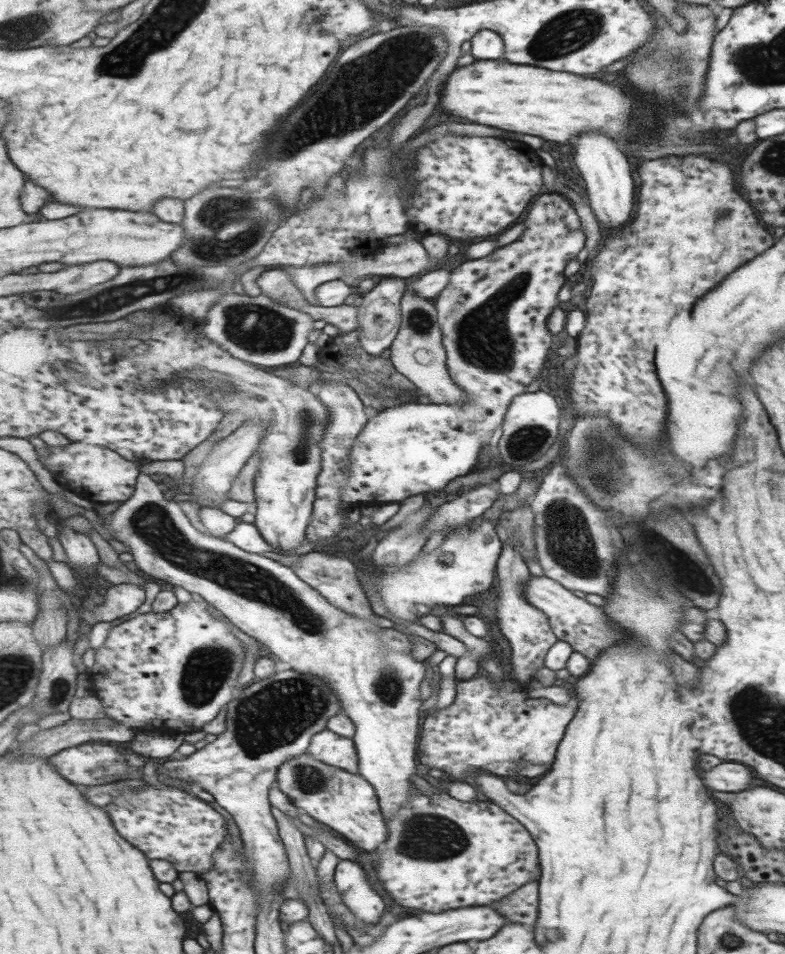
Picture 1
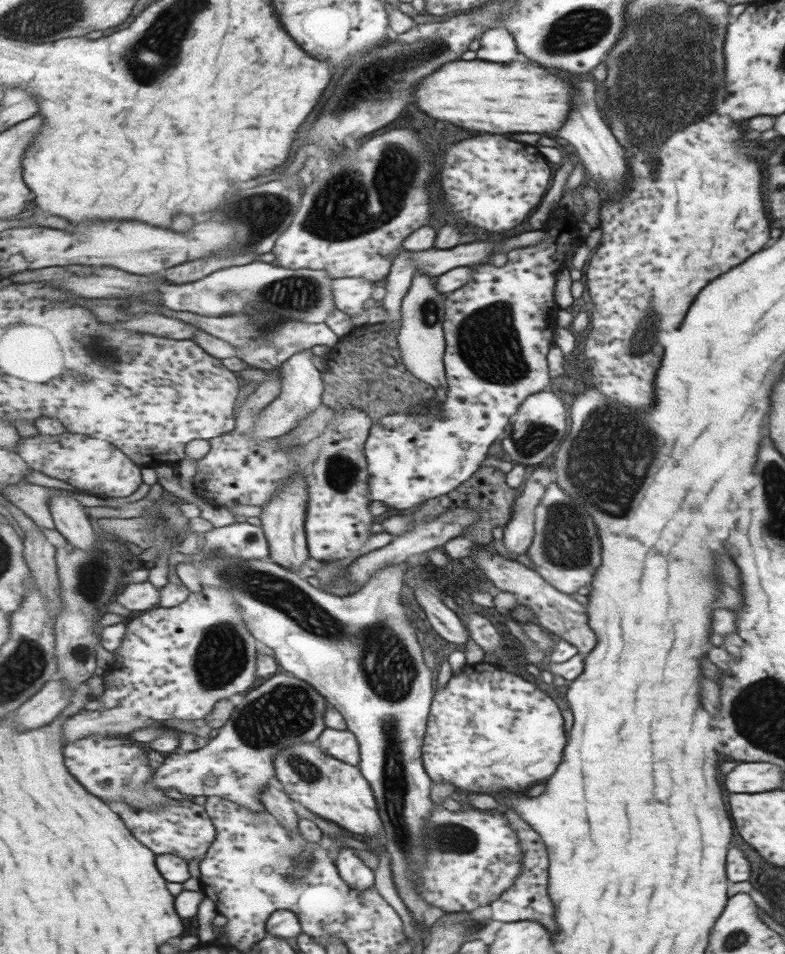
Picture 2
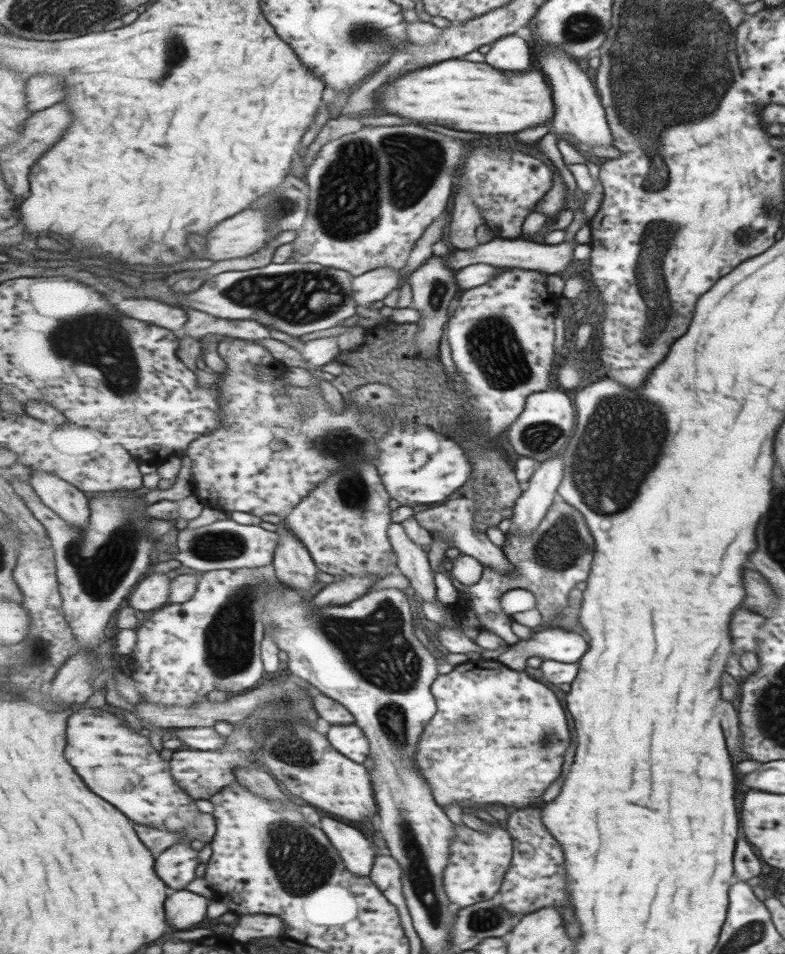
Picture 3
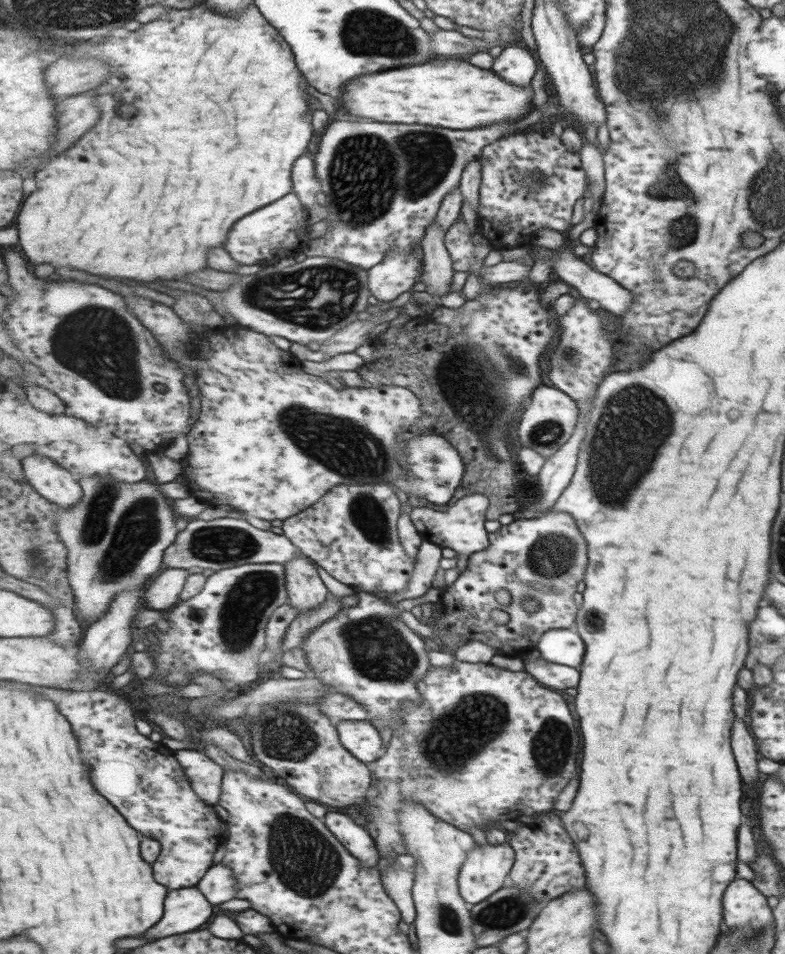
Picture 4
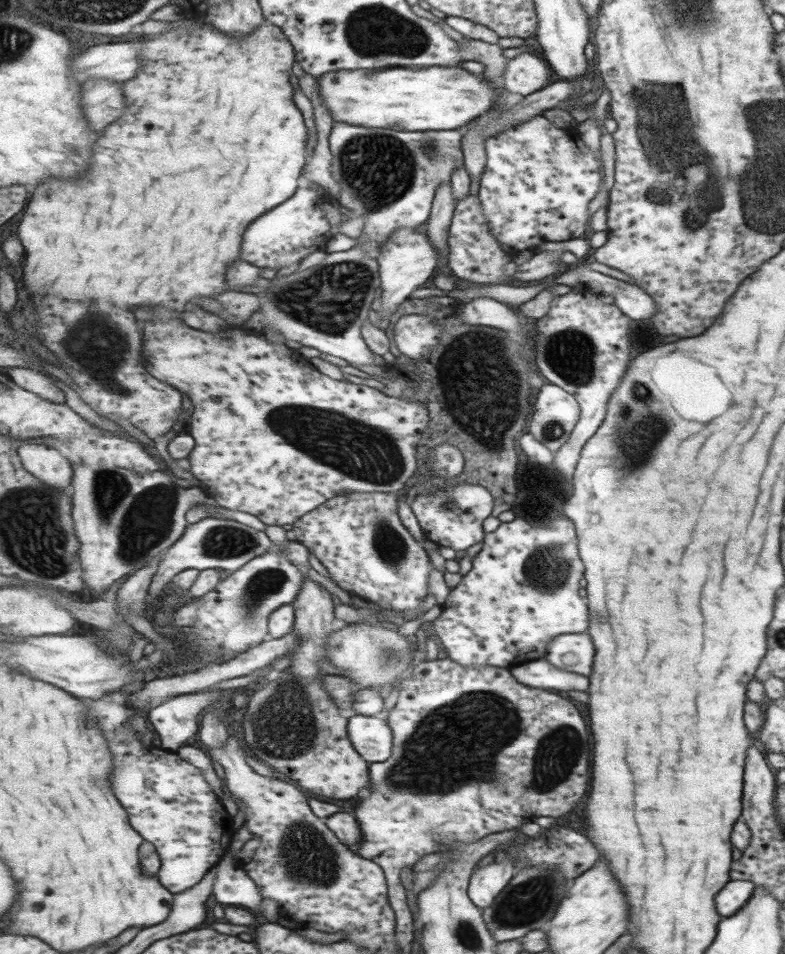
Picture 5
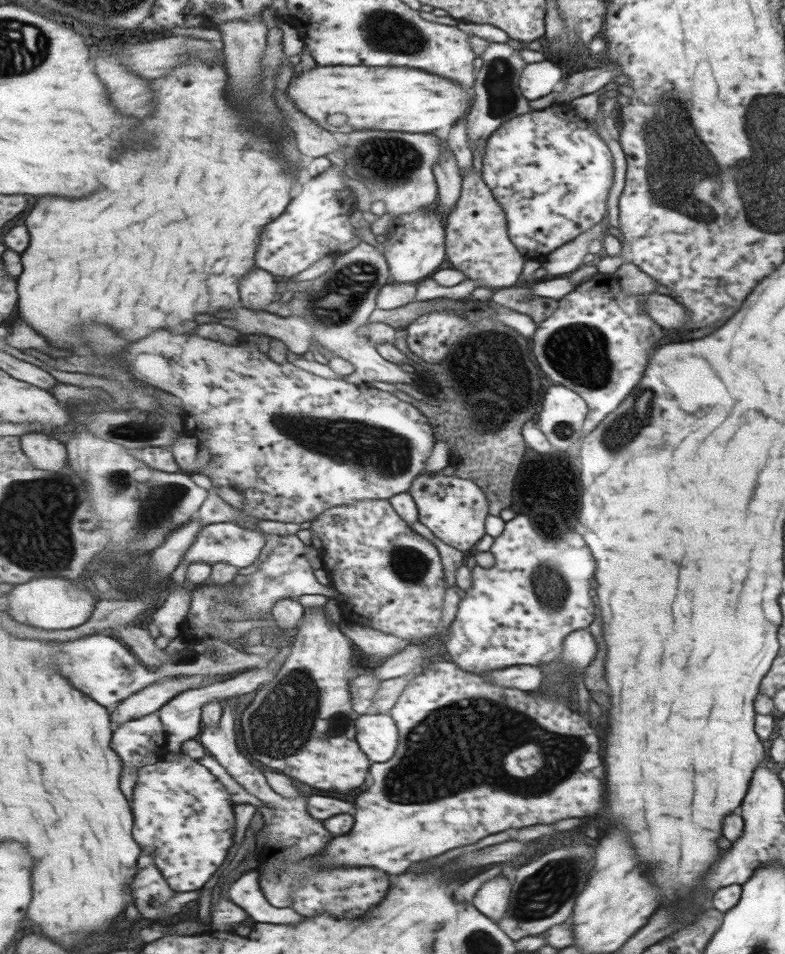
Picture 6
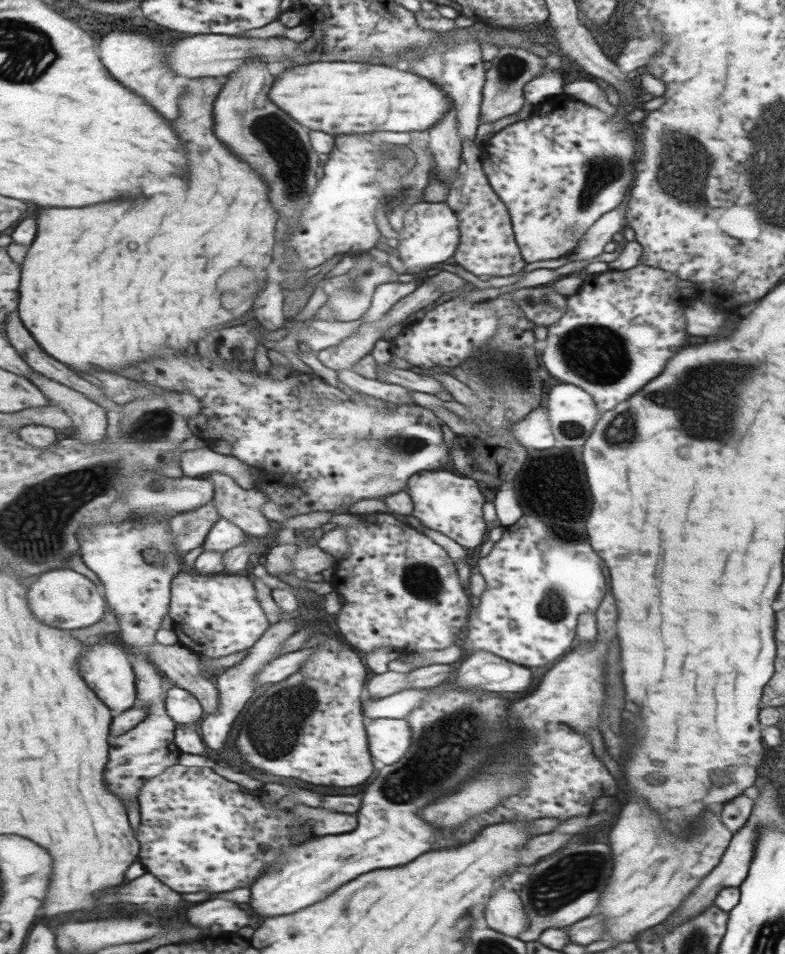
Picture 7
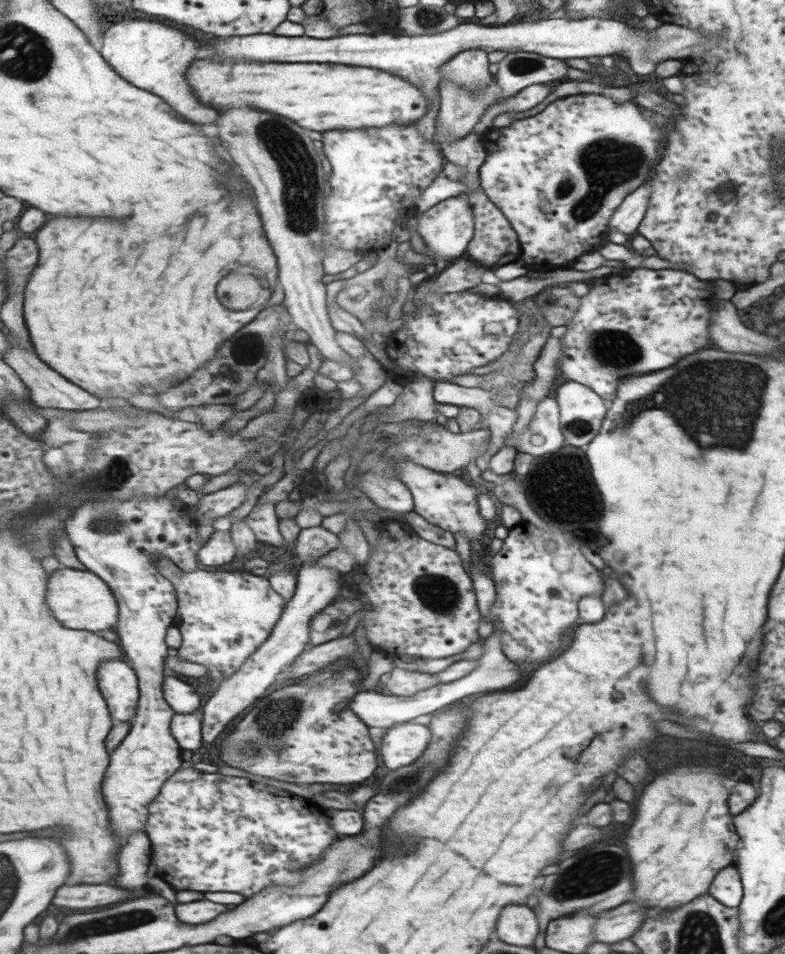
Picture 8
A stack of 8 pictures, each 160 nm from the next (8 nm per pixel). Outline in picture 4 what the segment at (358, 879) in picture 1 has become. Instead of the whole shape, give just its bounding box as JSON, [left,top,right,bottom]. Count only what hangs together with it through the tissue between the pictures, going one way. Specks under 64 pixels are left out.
[327,812,379,866]

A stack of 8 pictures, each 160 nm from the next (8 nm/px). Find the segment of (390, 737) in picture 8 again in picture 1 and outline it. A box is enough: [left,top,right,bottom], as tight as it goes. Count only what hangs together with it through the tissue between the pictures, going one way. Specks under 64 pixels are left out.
[308,728,360,774]

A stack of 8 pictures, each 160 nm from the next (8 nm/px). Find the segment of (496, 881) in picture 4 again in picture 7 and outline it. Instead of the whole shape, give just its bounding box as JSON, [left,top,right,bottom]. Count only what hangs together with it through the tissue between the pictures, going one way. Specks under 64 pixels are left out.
[487,890,529,936]

